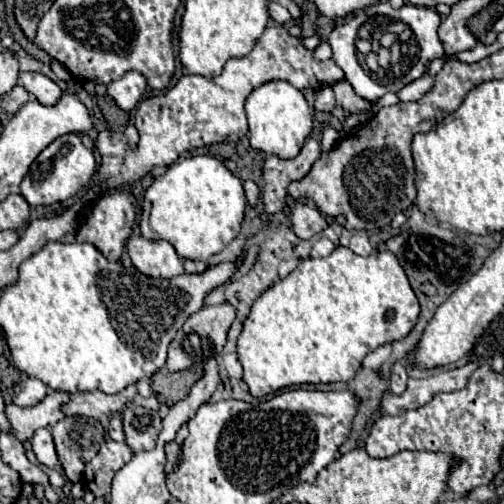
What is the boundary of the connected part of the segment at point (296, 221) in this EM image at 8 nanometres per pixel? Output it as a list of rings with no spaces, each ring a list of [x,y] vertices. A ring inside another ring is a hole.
[[[288,196],[288,208],[290,208],[290,222],[292,222],[292,230],[298,238],[312,238],[314,234],[322,232],[328,222],[326,222],[326,216],[320,214],[320,210],[316,206],[310,206],[310,204],[302,204],[302,202],[296,202],[294,198]]]

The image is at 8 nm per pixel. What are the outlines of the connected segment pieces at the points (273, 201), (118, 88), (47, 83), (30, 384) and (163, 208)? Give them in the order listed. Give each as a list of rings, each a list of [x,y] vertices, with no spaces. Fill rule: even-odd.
[[[308,138],[296,158],[284,160],[278,156],[268,156],[264,162],[264,190],[262,202],[268,214],[276,214],[286,208],[286,188],[290,182],[304,178],[312,164],[320,158],[320,144],[314,138]]]
[[[128,72],[116,82],[108,84],[108,96],[124,110],[130,112],[146,90],[146,78],[140,72]]]
[[[22,72],[20,74],[20,82],[44,106],[54,106],[62,96],[62,90],[58,88],[58,84],[52,82],[50,78],[46,78],[44,74]]]
[[[22,378],[14,386],[14,398],[12,398],[12,402],[16,406],[22,406],[22,408],[34,406],[34,404],[38,404],[46,396],[46,392],[48,392],[48,386],[42,384],[40,380],[36,380],[36,378]]]
[[[202,154],[202,156],[190,156],[176,164],[172,164],[162,176],[158,176],[146,190],[144,198],[150,196],[152,208],[150,208],[150,228],[156,232],[162,240],[170,242],[180,258],[190,260],[208,260],[212,254],[218,254],[226,244],[230,244],[242,226],[244,220],[244,208],[246,208],[246,196],[242,182],[222,164],[222,160]]]

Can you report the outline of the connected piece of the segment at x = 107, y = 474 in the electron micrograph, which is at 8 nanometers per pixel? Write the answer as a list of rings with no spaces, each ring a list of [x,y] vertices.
[[[108,440],[100,446],[98,454],[86,464],[84,484],[96,496],[102,498],[110,494],[110,484],[114,474],[132,458],[132,450],[124,442]]]

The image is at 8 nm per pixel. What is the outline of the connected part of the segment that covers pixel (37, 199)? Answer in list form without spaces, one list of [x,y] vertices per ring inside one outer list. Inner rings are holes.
[[[64,134],[56,138],[50,146],[46,146],[40,156],[32,162],[30,172],[20,184],[22,196],[30,206],[50,206],[50,204],[62,204],[70,198],[74,198],[78,192],[86,190],[90,186],[90,180],[96,172],[96,162],[92,150],[88,150],[78,134]]]

